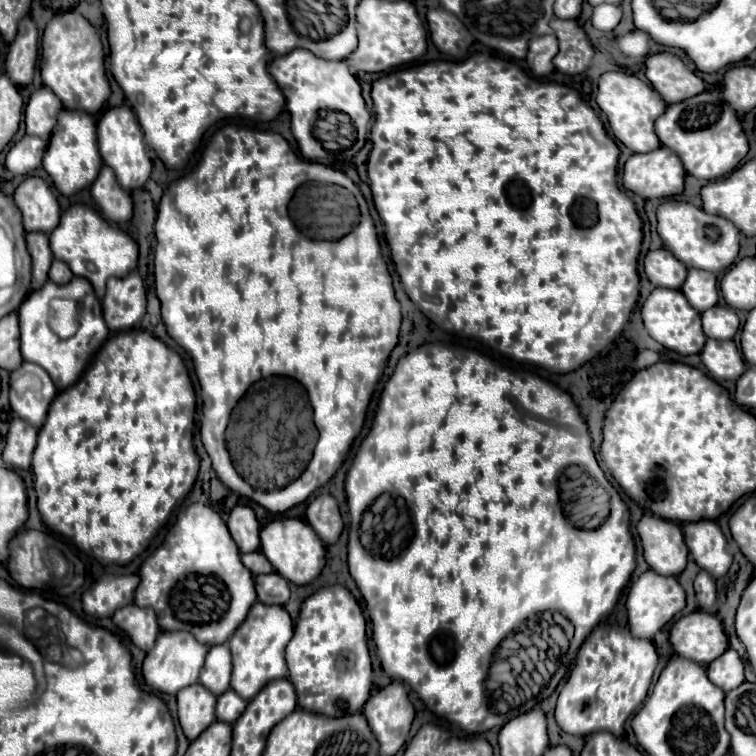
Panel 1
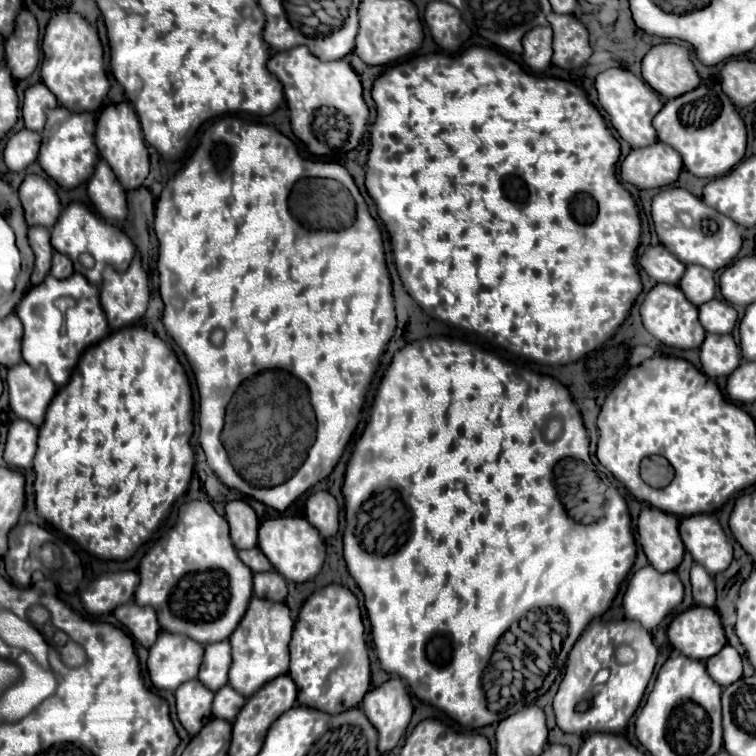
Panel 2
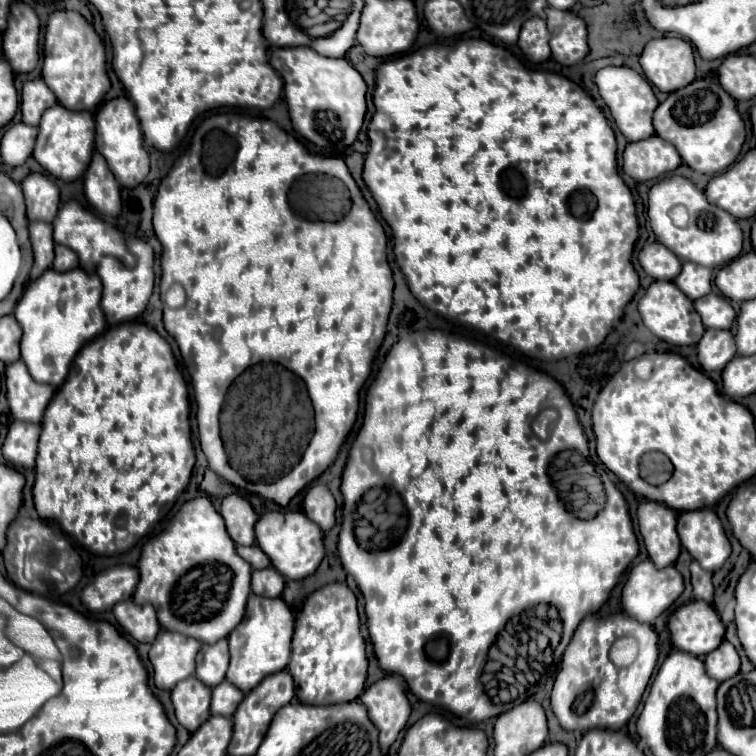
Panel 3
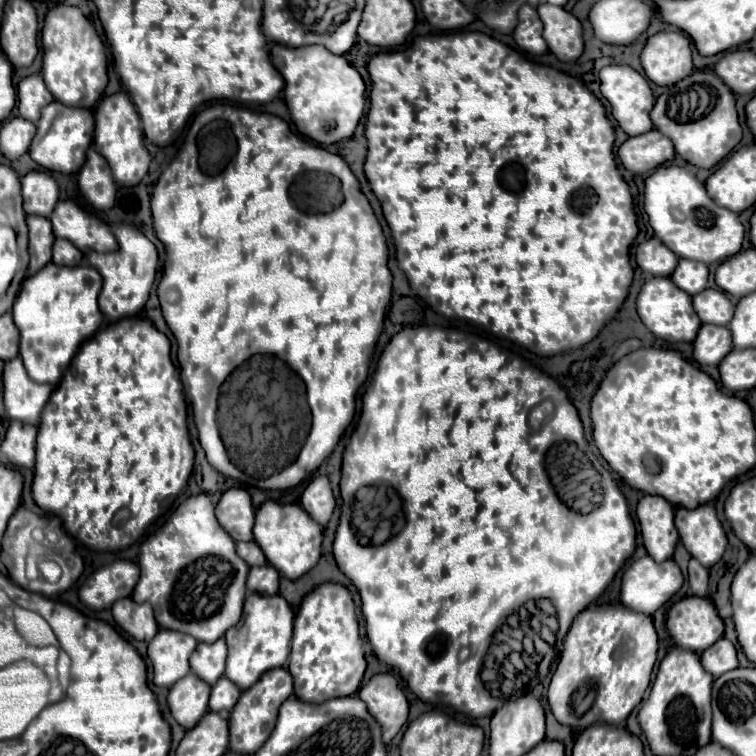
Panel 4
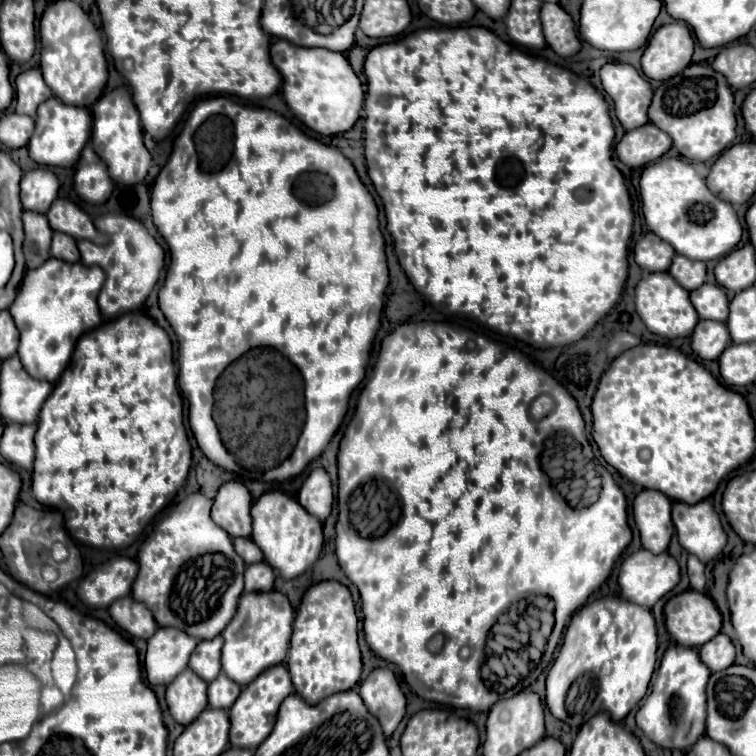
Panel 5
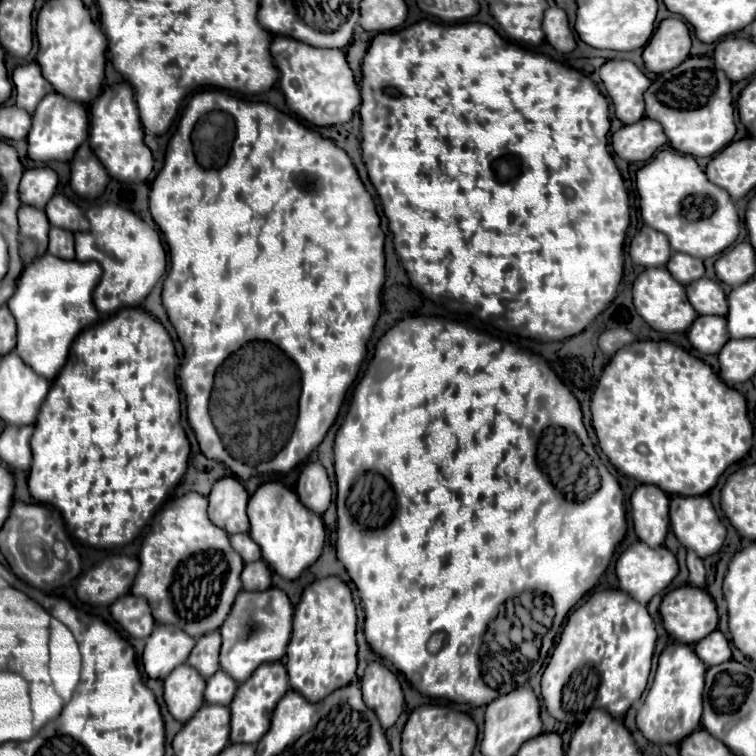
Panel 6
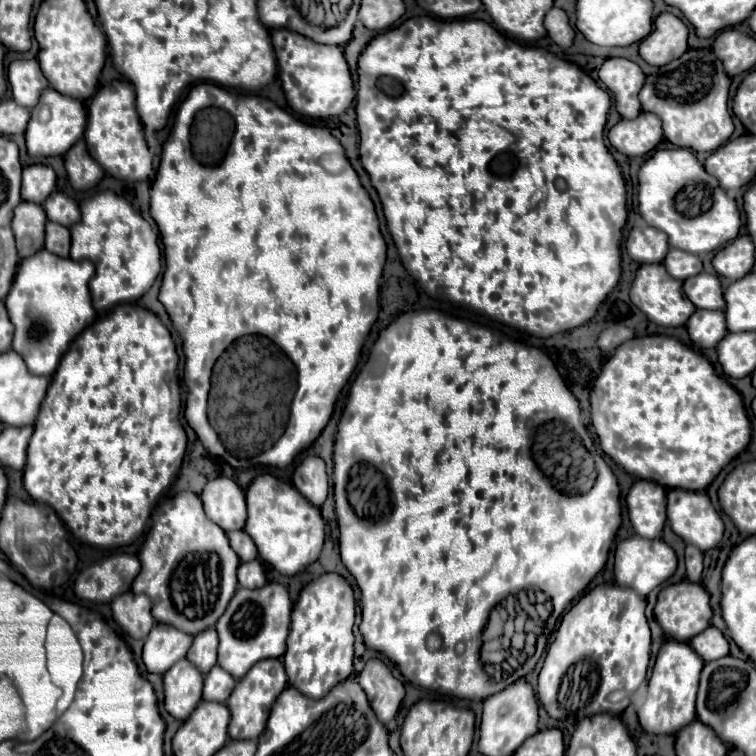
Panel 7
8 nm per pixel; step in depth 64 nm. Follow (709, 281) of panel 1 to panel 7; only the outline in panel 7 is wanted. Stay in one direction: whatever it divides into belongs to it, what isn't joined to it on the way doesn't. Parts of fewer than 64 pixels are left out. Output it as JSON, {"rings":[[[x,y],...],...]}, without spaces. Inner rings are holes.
{"rings":[[[670,248],[664,266],[668,268],[668,274],[676,280],[686,280],[688,276],[696,276],[702,272],[702,260],[690,252]]]}

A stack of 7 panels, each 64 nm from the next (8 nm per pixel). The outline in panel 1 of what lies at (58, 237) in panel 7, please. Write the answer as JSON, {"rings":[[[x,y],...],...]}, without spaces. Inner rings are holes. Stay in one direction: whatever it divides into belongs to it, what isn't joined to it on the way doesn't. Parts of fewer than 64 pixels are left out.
{"rings":[[[54,260],[52,262],[52,268],[50,268],[50,280],[54,282],[54,284],[68,284],[68,280],[72,280],[72,272],[70,272],[70,268],[64,264],[64,262],[60,262],[60,260]]]}

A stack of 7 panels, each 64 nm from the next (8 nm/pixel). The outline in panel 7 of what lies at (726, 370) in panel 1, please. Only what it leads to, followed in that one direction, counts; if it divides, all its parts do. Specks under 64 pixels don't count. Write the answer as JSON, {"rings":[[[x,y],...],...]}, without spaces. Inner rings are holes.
{"rings":[[[696,310],[688,324],[690,340],[698,348],[716,348],[718,342],[728,334],[728,328],[724,324],[722,312],[708,312],[708,310]]]}

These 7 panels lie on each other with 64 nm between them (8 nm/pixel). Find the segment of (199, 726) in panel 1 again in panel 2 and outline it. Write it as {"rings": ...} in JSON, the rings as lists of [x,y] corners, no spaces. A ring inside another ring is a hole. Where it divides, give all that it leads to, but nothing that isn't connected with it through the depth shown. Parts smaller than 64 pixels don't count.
{"rings":[[[198,680],[184,682],[176,690],[176,710],[178,710],[178,720],[184,726],[184,730],[190,736],[196,736],[208,720],[212,720],[212,696],[214,692],[204,688]]]}

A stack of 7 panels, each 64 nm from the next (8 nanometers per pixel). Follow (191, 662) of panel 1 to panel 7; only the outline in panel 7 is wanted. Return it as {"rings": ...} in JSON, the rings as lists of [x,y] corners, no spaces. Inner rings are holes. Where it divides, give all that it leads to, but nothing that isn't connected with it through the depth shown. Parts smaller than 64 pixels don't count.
{"rings":[[[156,624],[152,632],[146,638],[144,644],[144,666],[152,674],[164,674],[176,660],[186,658],[188,648],[192,646],[192,636],[168,626],[168,624]]]}

